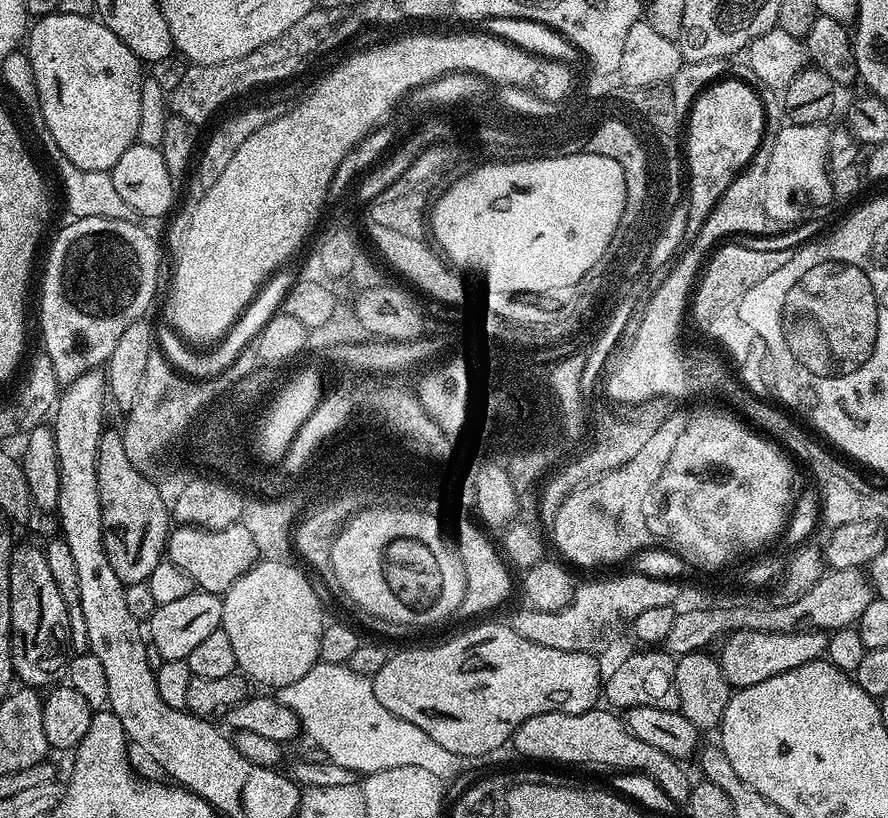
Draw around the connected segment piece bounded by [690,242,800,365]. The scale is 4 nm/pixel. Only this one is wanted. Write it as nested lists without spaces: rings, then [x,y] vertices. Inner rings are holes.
[[[724,242],[711,253],[702,275],[694,288],[690,300],[690,316],[696,319],[696,324],[712,340],[717,340],[719,347],[729,357],[733,356],[735,363],[754,364],[754,356],[766,356],[770,347],[768,340],[762,338],[760,326],[749,316],[740,316],[740,324],[734,322],[732,316],[732,288],[759,288],[768,275],[783,265],[786,258],[796,258],[800,254],[799,246],[782,248],[747,248],[744,244]]]

